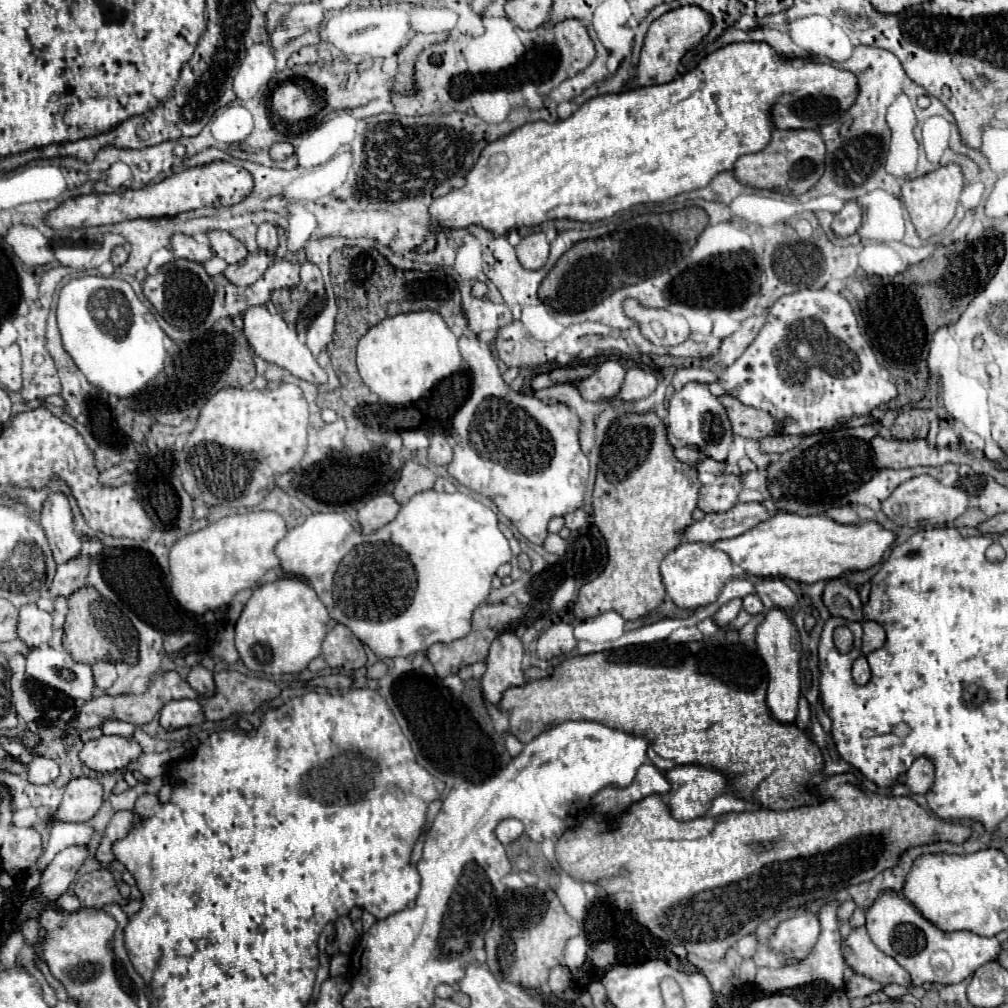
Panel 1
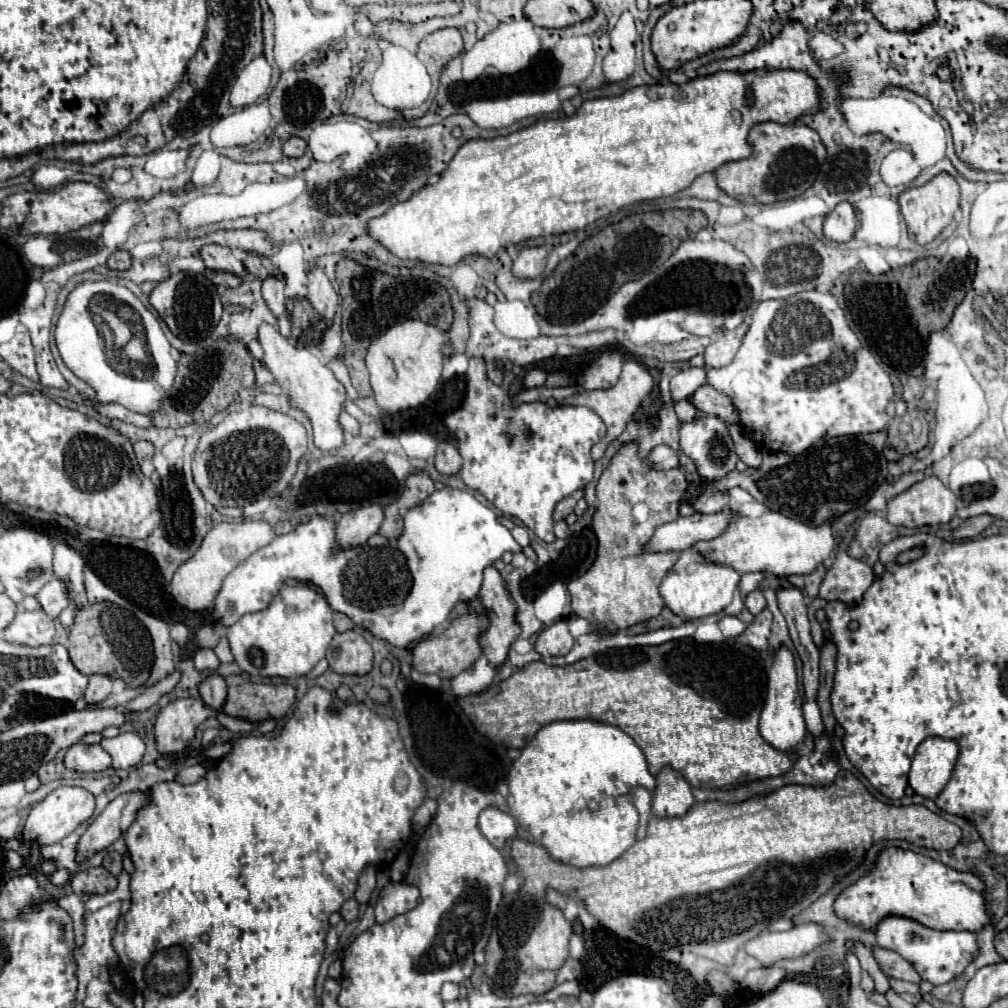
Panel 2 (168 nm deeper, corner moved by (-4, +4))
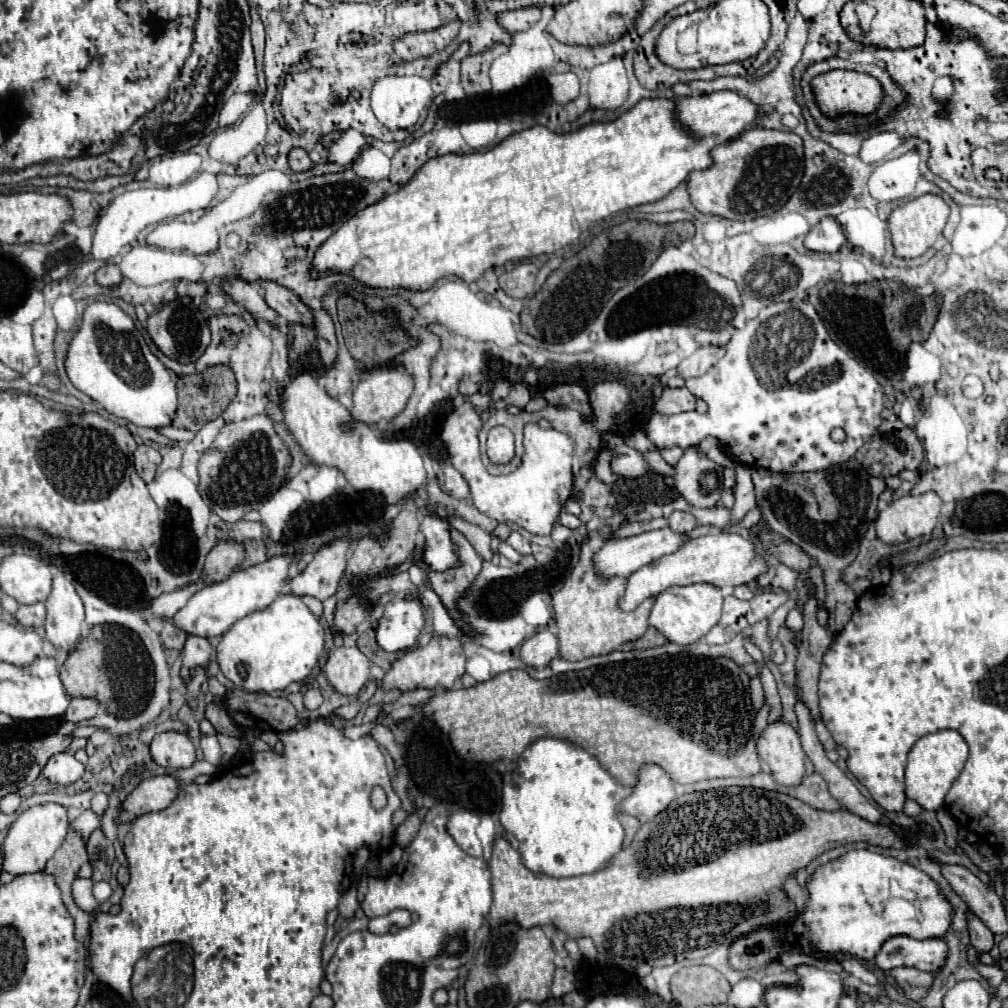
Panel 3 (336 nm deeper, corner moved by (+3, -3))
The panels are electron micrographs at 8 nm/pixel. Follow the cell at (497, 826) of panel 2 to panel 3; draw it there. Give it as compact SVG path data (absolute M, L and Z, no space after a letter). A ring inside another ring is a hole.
M454 811L448 821L448 833L454 837L454 841L464 849L466 853L474 857L482 857L482 845L476 837L476 827L480 823L480 817L472 811Z

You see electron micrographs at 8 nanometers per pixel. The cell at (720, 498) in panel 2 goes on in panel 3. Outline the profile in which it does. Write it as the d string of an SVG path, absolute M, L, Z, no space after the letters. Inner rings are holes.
M676 511L676 513L672 513L672 515L668 517L668 523L670 523L670 527L672 527L674 531L680 531L680 533L688 533L688 531L692 531L694 527L698 527L696 517L694 517L692 513L688 513L688 511Z

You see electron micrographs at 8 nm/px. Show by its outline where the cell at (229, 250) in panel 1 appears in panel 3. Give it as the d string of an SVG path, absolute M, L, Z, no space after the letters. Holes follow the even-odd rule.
M256 281L260 289L264 289L266 303L288 323L300 323L300 325L312 325L312 309L304 305L296 293L290 289L284 289L282 285L276 285L276 281Z

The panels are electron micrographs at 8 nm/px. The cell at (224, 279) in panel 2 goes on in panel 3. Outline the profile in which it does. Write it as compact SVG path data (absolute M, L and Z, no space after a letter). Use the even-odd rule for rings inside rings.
M180 281L178 283L178 295L188 295L188 297L202 297L206 295L206 285L204 283L192 283L192 281Z

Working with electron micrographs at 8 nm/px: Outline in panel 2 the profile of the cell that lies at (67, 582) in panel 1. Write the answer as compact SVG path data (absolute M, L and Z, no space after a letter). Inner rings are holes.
M55 580L55 582L49 582L47 586L43 586L43 590L35 596L41 610L51 616L51 618L57 618L61 614L61 610L69 608L69 598L67 598L67 588L63 586L63 582Z

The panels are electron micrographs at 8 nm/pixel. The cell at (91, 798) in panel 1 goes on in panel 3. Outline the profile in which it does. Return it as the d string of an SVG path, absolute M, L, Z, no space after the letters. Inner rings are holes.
M44 803L34 805L26 809L10 827L6 839L4 839L4 871L12 875L24 875L24 873L38 873L44 869L46 861L54 855L54 851L62 845L70 829L68 809L60 803Z

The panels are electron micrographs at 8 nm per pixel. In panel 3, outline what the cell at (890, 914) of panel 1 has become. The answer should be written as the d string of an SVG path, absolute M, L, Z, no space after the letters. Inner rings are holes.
M894 935L886 939L874 957L876 965L884 971L894 967L916 967L926 973L938 973L938 969L946 965L946 959L948 945L944 939L918 941L908 935Z

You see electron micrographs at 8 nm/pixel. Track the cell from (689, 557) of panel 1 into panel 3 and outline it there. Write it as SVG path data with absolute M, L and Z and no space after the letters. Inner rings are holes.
M692 583L684 587L674 585L672 589L666 589L656 597L654 607L650 611L650 625L656 627L660 633L664 633L668 641L678 645L690 645L700 637L704 637L720 621L722 599L724 593L716 585L708 583Z

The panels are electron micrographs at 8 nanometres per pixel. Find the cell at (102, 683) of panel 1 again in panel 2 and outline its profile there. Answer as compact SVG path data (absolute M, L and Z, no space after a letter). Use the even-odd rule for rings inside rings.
M101 674L89 676L89 686L87 686L85 696L83 696L85 702L87 704L103 702L111 694L111 686L113 686L113 680L107 678L107 676L101 676Z

